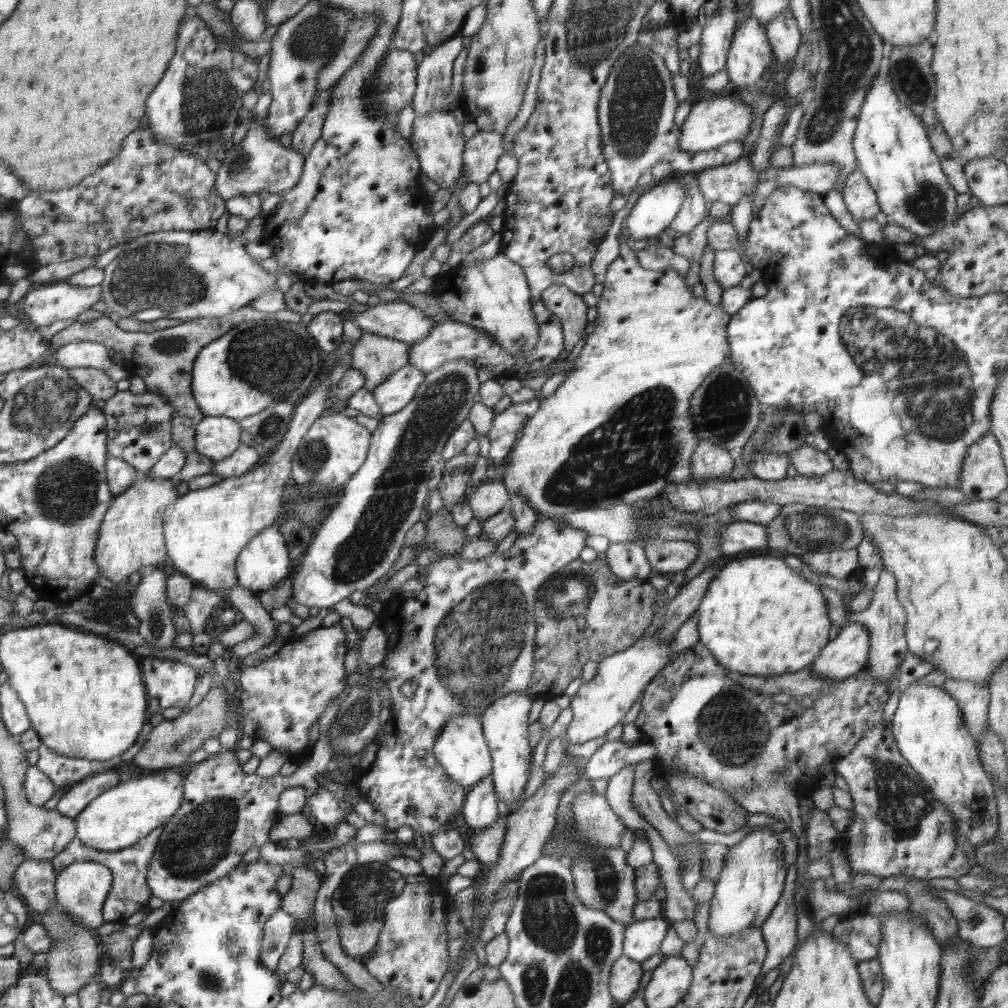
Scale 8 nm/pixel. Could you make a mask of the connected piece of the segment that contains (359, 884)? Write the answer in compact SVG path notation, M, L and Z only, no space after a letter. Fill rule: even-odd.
M383 861L356 865L344 875L339 887L333 892L331 903L341 947L348 956L359 958L373 950L384 926L386 901L396 898L405 886L404 875Z

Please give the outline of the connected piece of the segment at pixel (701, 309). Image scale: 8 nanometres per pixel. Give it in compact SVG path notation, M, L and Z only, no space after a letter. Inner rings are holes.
M622 244L619 256L610 262L605 275L603 292L597 298L598 314L595 319L597 327L593 334L586 336L584 349L575 361L575 371L564 379L554 394L540 400L538 410L524 424L521 430L522 437L514 445L510 457L506 459L510 466L501 480L507 488L507 493L509 496L522 495L538 512L540 518L561 518L570 512L588 508L612 508L618 504L641 503L643 500L651 500L673 482L684 484L693 479L690 461L693 450L700 440L697 437L695 422L689 415L690 398L713 370L725 362L731 362L727 326L732 316L722 307L710 304L705 297L696 296L687 287L685 280L676 269L644 268L640 266L635 251L626 244Z

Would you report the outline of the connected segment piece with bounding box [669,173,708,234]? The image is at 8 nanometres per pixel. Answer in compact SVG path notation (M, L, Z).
M685 173L678 182L685 186L687 199L682 202L682 207L680 207L678 215L669 225L669 228L681 234L688 234L704 221L708 213L704 202L705 198L699 189L698 179Z

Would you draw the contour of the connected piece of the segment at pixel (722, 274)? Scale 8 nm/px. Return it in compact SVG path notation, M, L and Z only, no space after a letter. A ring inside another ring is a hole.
M735 250L715 251L713 273L723 289L738 286L742 278L748 275L749 266L741 255Z

